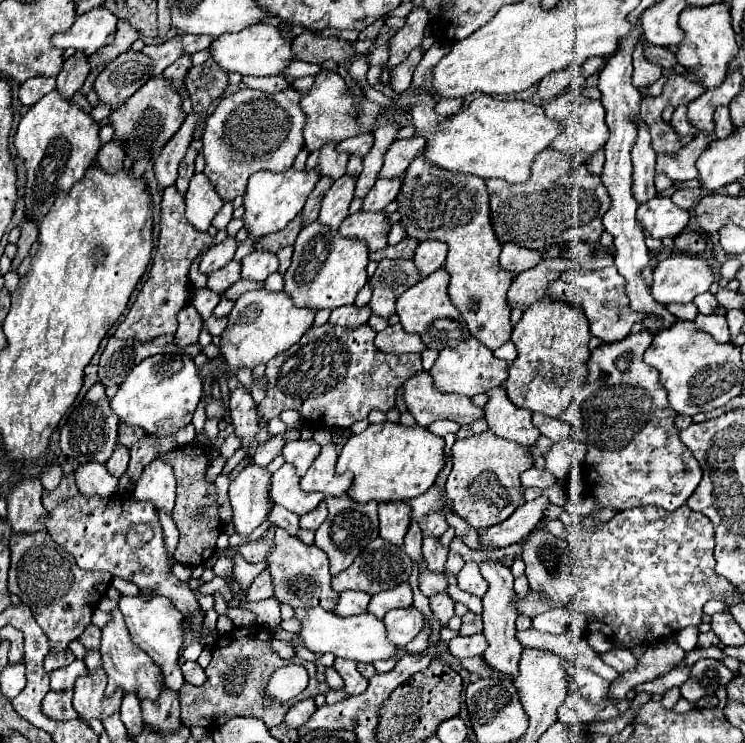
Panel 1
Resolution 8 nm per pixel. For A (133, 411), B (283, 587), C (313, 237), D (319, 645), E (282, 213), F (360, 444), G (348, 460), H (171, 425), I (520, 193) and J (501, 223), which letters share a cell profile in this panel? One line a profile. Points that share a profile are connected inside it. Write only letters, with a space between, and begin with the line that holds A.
A H
B
C
D
E
F G
I J

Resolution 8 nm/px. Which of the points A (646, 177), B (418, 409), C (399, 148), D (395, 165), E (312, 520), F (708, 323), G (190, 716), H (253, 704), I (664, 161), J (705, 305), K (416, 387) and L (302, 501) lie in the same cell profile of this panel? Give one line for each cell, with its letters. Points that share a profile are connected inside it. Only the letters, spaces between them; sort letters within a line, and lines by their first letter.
A
B K
C D
E
F
G H
I
J
L

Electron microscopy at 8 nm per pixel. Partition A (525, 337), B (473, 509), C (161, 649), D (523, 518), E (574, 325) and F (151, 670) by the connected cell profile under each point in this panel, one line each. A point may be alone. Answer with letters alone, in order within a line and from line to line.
A E
B
C
D
F

